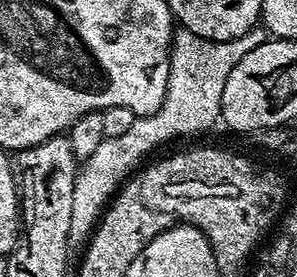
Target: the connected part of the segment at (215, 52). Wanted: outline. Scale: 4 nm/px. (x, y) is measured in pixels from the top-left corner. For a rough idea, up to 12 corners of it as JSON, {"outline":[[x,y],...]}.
{"outline":[[176,28],[163,106],[78,170],[69,246],[86,246],[146,153],[220,120],[229,71],[268,40]]}

